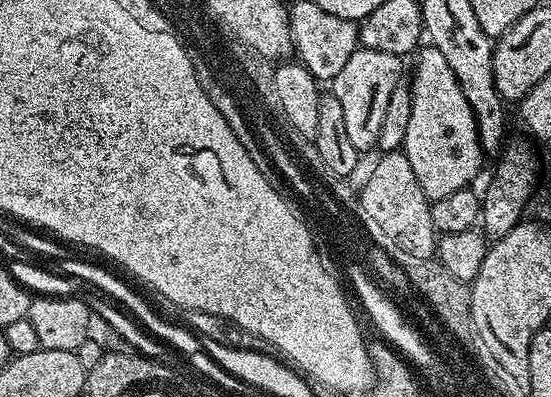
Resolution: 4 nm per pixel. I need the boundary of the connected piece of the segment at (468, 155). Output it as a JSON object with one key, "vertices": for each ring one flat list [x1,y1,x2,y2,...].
{"vertices":[[424,44,415,58,416,67,410,81,410,124,406,127,402,153,410,160,410,168,414,168,418,184,422,184,422,192,426,192,432,202,437,202,442,196,450,196,450,192,466,190,473,185,472,181,484,166,486,152,480,147,474,112,470,112,470,104,466,104,466,96,462,96,462,88,454,72,450,72,442,52,431,44]]}

